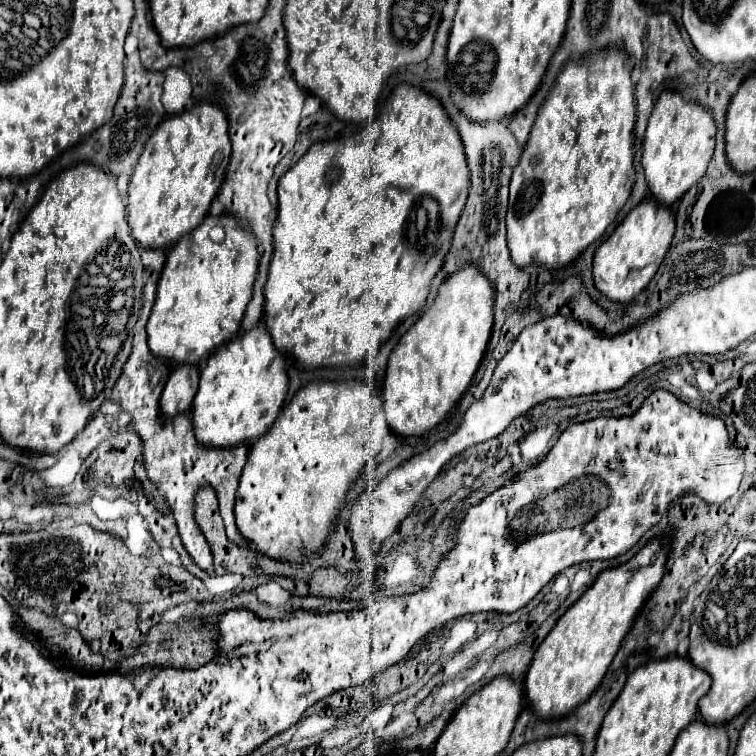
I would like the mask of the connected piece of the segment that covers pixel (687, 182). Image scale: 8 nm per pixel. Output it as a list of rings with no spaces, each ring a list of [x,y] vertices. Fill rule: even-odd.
[[[666,90],[660,94],[654,112],[648,118],[642,144],[642,168],[656,202],[662,206],[674,206],[692,186],[700,182],[714,154],[714,134],[716,126],[710,110],[684,100],[678,92]]]

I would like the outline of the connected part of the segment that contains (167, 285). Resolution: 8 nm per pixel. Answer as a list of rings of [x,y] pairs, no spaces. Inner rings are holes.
[[[228,214],[222,218],[208,216],[200,228],[174,244],[160,274],[156,302],[146,324],[150,350],[172,364],[198,364],[222,346],[222,342],[234,338],[252,298],[258,258],[260,252],[254,236],[242,228],[240,220]],[[214,224],[222,224],[226,232],[224,242],[208,238],[208,230]]]

